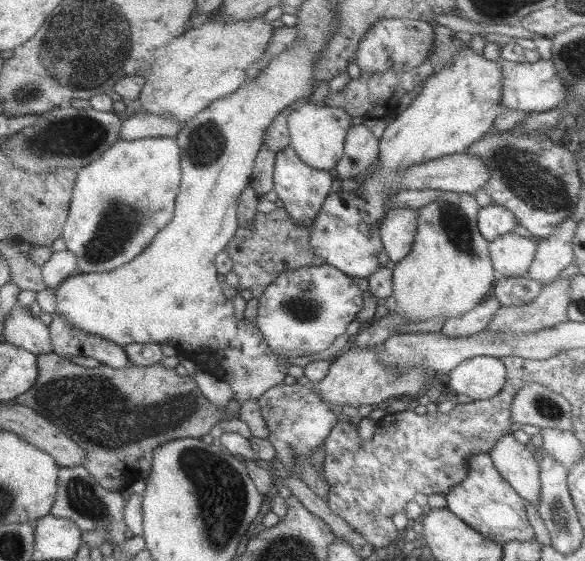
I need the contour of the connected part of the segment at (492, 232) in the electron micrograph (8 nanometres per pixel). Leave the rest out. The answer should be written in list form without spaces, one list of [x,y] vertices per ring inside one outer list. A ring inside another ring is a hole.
[[[490,203],[484,207],[479,207],[476,227],[478,227],[478,233],[488,242],[512,231],[512,228],[516,225],[518,223],[514,221],[512,213],[506,211],[504,207],[500,207],[500,205]]]

